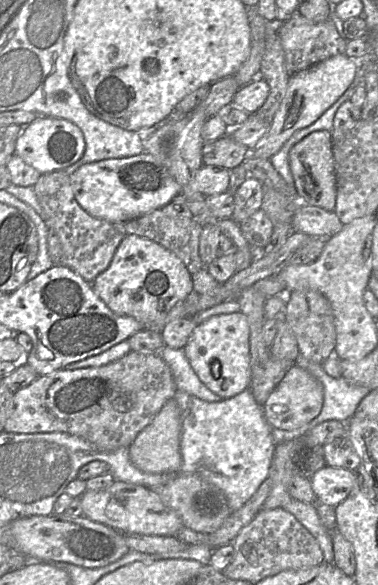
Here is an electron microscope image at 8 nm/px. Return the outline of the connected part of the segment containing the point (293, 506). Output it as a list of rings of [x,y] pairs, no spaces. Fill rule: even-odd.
[[[290,499],[282,508],[291,513],[315,537],[325,555],[325,563],[332,563],[331,533],[322,525],[314,504]]]

